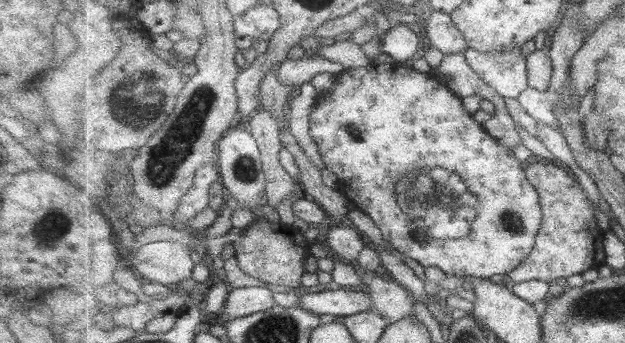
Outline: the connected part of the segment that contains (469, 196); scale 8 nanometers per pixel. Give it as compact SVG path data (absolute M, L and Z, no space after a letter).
M370 63L362 68L344 70L334 78L333 86L318 96L318 102L312 106L310 130L329 171L337 175L338 191L346 196L360 211L366 212L382 229L383 238L405 257L416 260L422 266L435 266L450 275L474 276L480 279L498 279L517 269L530 257L537 242L543 221L541 196L537 188L530 183L525 174L525 164L520 162L512 148L500 144L494 136L488 134L483 123L476 122L472 114L462 105L462 98L450 91L449 84L438 80L431 72L420 73L403 63Z

